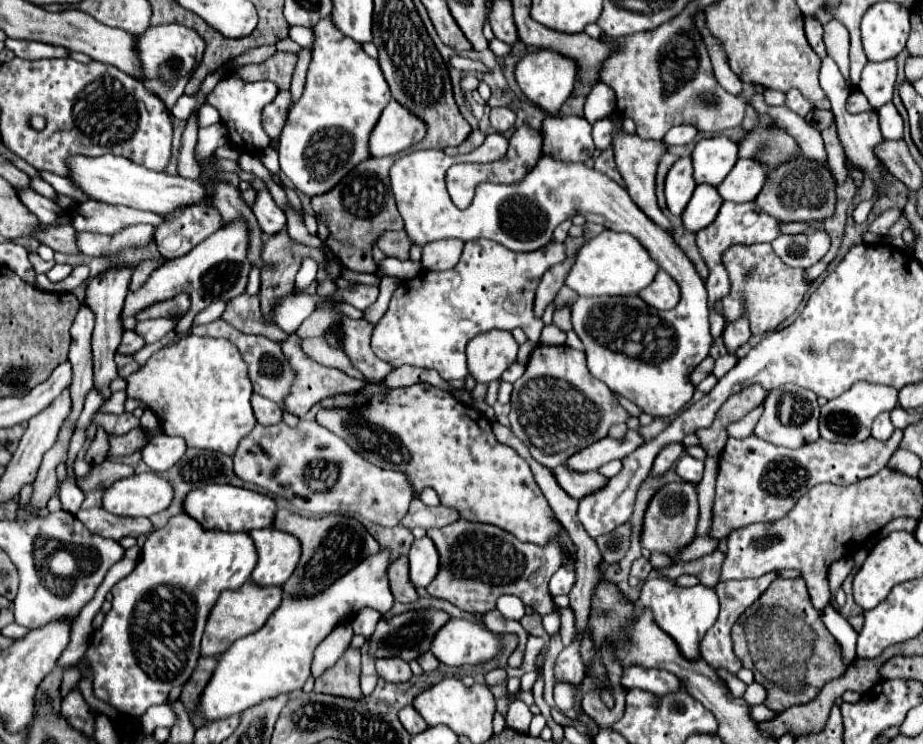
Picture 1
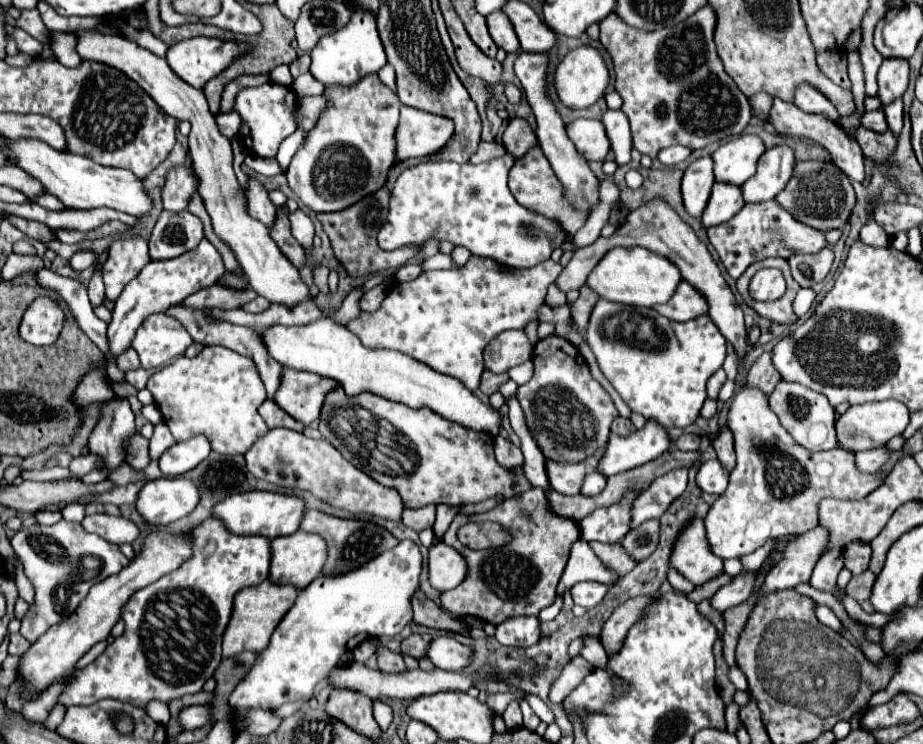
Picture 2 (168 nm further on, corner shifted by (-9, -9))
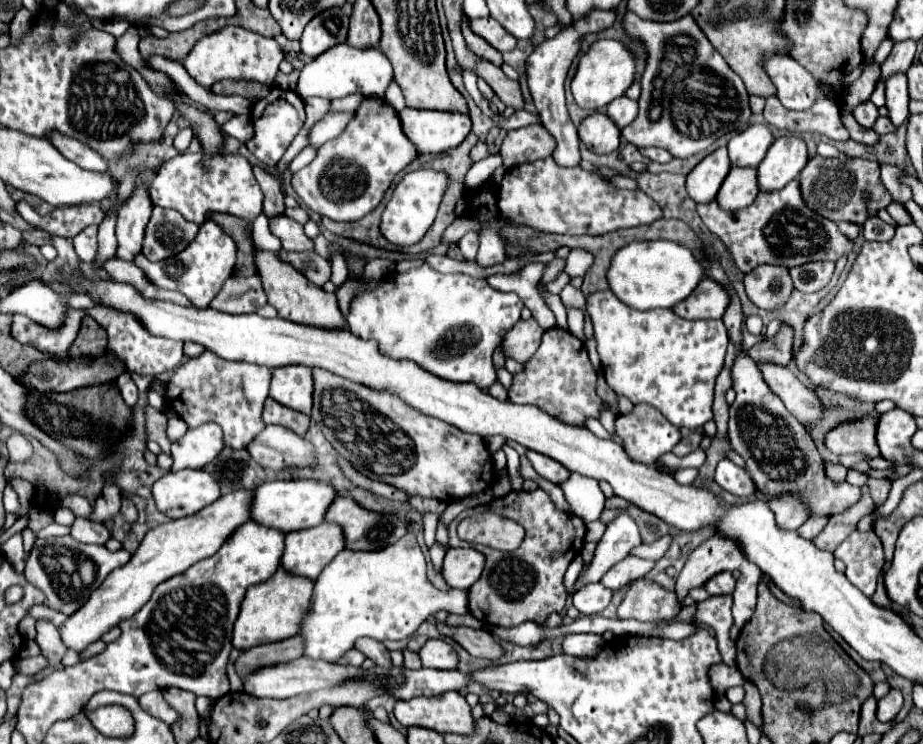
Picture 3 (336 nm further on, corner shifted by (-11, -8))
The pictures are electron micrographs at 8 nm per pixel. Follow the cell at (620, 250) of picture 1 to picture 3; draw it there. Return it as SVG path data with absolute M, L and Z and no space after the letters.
M676 241L630 243L614 255L612 265L608 269L608 283L614 295L632 309L640 311L678 305L686 297L690 297L690 293L704 277L706 271L700 259Z

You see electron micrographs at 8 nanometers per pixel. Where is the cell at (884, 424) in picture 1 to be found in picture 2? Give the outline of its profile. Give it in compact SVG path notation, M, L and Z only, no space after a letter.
M888 444L878 446L876 450L866 450L866 452L858 452L856 454L856 466L862 472L876 472L880 470L888 460L890 460L892 452L888 450Z

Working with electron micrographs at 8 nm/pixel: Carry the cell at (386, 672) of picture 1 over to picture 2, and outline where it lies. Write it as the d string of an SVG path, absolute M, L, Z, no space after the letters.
M378 644L378 666L386 674L398 674L400 670L406 670L406 664L404 664L402 654L390 652L390 650L382 648L382 644Z

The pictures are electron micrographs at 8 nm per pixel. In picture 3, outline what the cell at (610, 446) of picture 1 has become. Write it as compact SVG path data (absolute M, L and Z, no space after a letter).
M634 405L630 413L618 415L616 435L624 439L624 449L632 459L648 465L680 441L680 429L650 405Z

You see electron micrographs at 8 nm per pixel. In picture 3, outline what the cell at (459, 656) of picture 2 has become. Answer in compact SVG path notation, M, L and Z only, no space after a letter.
M428 639L426 645L418 651L418 655L420 655L422 667L430 667L430 669L456 669L456 665L458 665L458 655L442 639Z

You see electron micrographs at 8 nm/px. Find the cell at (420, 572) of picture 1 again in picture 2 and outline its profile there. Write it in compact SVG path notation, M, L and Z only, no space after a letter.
M434 542L428 550L428 578L432 588L446 592L456 588L466 576L464 558L444 542Z

